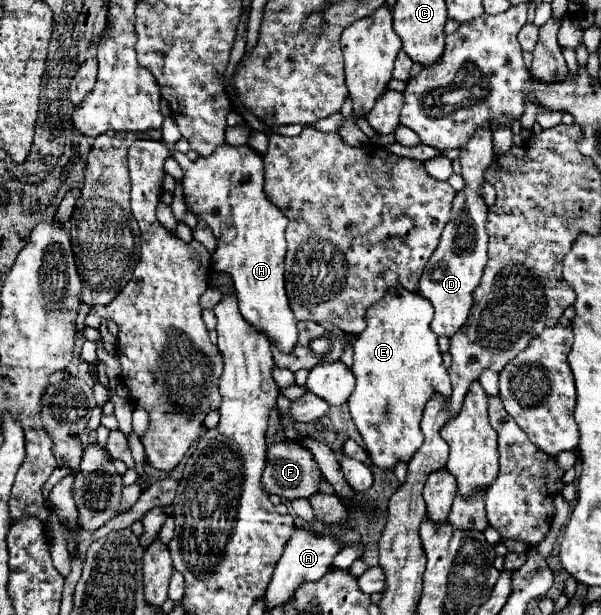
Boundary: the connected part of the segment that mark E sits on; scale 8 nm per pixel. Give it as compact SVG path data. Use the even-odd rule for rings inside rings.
M398 289L396 293L386 293L382 301L372 305L366 313L366 331L354 339L354 375L356 387L348 397L352 419L366 443L370 459L382 469L392 469L396 461L408 461L422 445L424 437L420 431L420 417L426 401L432 393L438 392L445 399L452 392L448 369L444 367L442 353L438 349L438 335L432 331L432 303L418 293Z

